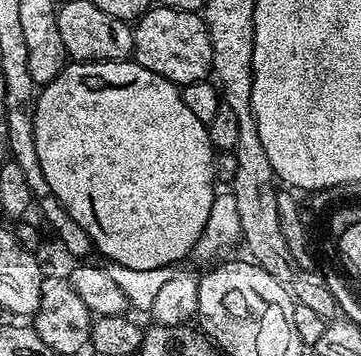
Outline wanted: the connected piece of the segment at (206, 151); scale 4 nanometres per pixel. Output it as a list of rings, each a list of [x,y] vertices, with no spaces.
[[[133,59],[70,62],[62,69],[62,73],[52,78],[52,82],[41,85],[34,101],[34,133],[40,170],[44,170],[44,178],[48,178],[48,186],[52,186],[52,194],[56,194],[60,206],[64,206],[70,217],[86,231],[93,247],[107,256],[105,258],[107,261],[120,266],[129,266],[131,270],[156,270],[170,268],[177,260],[184,259],[186,255],[189,257],[193,253],[208,222],[208,210],[212,210],[212,202],[216,195],[214,179],[216,149],[210,143],[209,127],[202,124],[200,118],[196,118],[196,114],[188,110],[188,106],[184,106],[179,85],[134,63]]]

